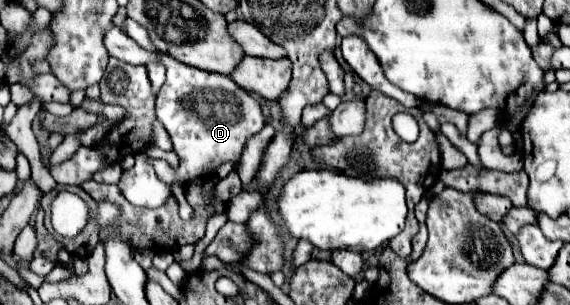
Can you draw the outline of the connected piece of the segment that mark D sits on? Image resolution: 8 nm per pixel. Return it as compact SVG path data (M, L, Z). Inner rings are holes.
M117 26L105 34L105 48L121 62L149 64L151 60L161 60L165 64L167 80L157 94L155 112L173 142L173 152L179 156L181 164L177 168L177 180L183 184L195 180L197 176L213 174L213 170L227 160L239 162L245 142L265 126L259 102L239 88L229 76L197 70L173 60L167 54L161 56L149 52Z

